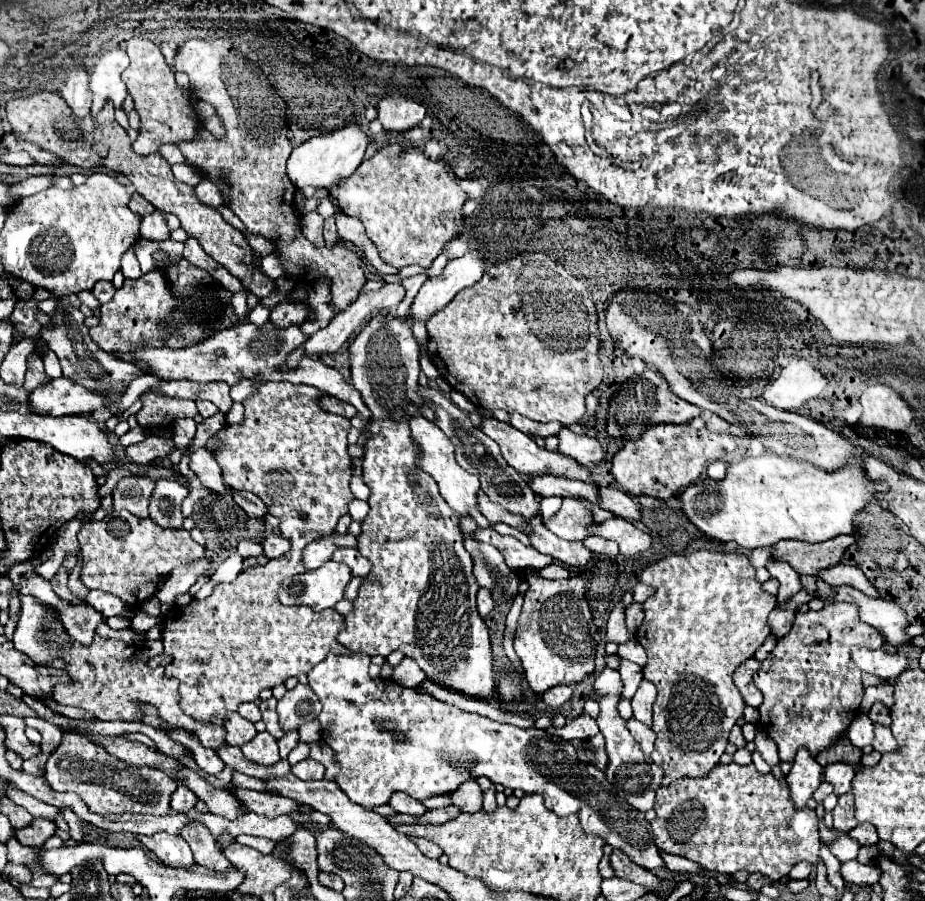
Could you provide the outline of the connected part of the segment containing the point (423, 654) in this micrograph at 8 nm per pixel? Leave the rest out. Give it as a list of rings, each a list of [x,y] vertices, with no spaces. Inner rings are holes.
[[[386,315],[374,317],[350,347],[352,385],[362,393],[362,401],[372,413],[370,423],[366,423],[362,431],[362,435],[366,435],[362,479],[372,489],[368,499],[370,513],[358,535],[358,551],[370,559],[372,571],[368,575],[370,579],[354,599],[354,611],[346,615],[346,625],[340,631],[338,641],[350,651],[362,651],[366,655],[390,655],[392,651],[402,651],[416,659],[420,669],[434,683],[458,689],[476,699],[488,699],[494,687],[490,635],[476,609],[476,591],[480,587],[472,575],[472,557],[464,549],[458,515],[438,495],[434,479],[418,467],[418,445],[412,443],[408,429],[408,421],[414,415],[420,415],[424,405],[418,395],[418,355],[420,347],[406,319]]]

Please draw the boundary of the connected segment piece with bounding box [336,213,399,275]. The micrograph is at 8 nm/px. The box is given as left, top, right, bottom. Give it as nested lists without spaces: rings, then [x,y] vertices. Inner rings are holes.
[[[336,213],[336,227],[338,227],[340,239],[346,239],[346,241],[354,243],[358,249],[362,249],[362,253],[366,255],[366,261],[368,261],[378,273],[390,275],[399,273],[398,269],[386,265],[386,263],[380,259],[378,249],[376,249],[374,243],[366,237],[364,227],[362,227],[362,223],[360,223],[358,219],[348,217],[348,215],[344,215],[344,213]]]

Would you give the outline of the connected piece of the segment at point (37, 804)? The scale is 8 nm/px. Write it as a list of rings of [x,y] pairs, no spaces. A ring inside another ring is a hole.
[[[6,787],[4,791],[6,791],[6,795],[8,795],[16,805],[24,807],[24,809],[26,809],[32,817],[36,817],[36,819],[56,821],[58,815],[60,815],[60,809],[58,809],[58,807],[48,805],[48,803],[42,803],[42,801],[34,799],[32,795],[28,795],[28,793],[22,793],[22,791],[18,791],[18,789],[8,789],[8,787]]]

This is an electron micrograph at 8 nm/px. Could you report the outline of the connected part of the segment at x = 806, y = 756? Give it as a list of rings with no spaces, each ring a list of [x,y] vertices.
[[[802,747],[792,763],[790,773],[786,775],[786,781],[790,787],[790,799],[792,799],[794,807],[798,807],[798,809],[806,807],[808,799],[822,783],[822,771],[824,769],[816,763],[816,759],[810,755],[810,751]]]

